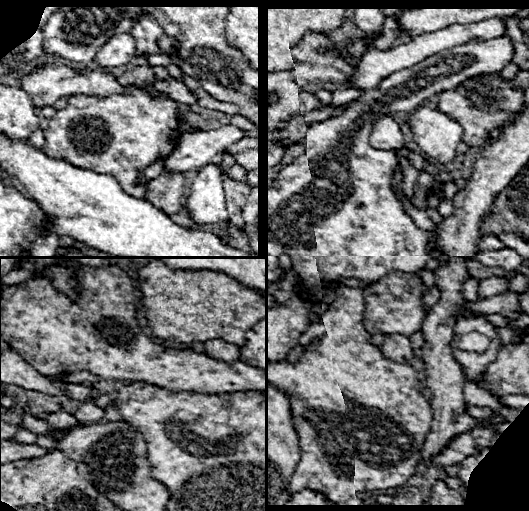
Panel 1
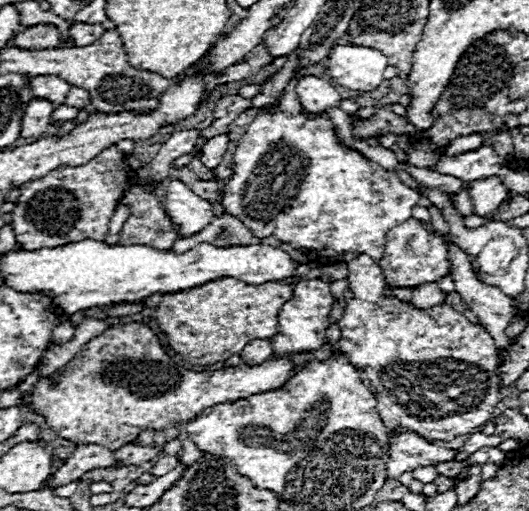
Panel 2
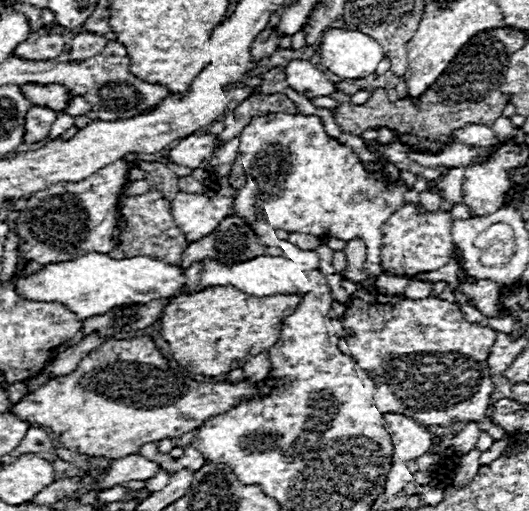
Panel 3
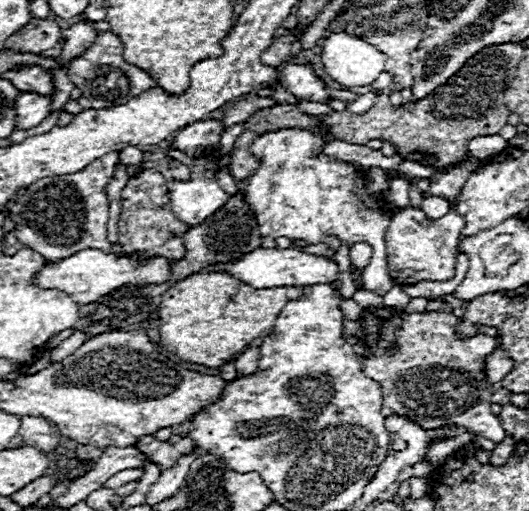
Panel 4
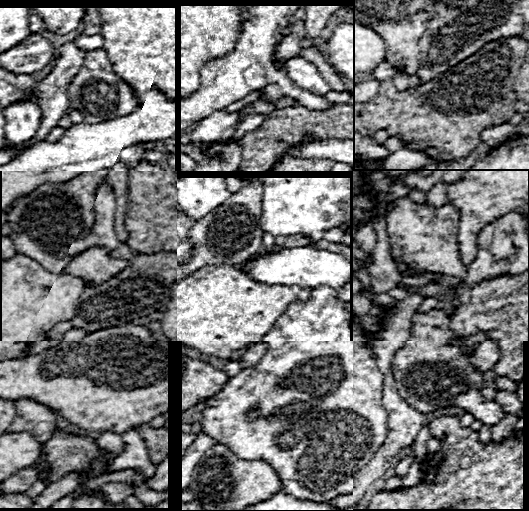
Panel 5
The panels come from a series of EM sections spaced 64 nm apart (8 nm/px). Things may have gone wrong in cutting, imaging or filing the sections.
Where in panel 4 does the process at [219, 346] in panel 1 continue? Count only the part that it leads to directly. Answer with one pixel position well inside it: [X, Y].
[247, 363]

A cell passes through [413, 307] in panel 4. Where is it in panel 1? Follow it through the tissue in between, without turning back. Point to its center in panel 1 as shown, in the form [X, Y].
[399, 349]

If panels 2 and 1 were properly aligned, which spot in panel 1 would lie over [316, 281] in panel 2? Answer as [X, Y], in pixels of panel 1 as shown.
[303, 306]

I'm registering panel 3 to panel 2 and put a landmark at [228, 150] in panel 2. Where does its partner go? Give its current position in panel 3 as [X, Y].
[232, 160]

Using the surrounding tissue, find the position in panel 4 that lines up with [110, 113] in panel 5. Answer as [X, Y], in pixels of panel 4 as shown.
[117, 96]

